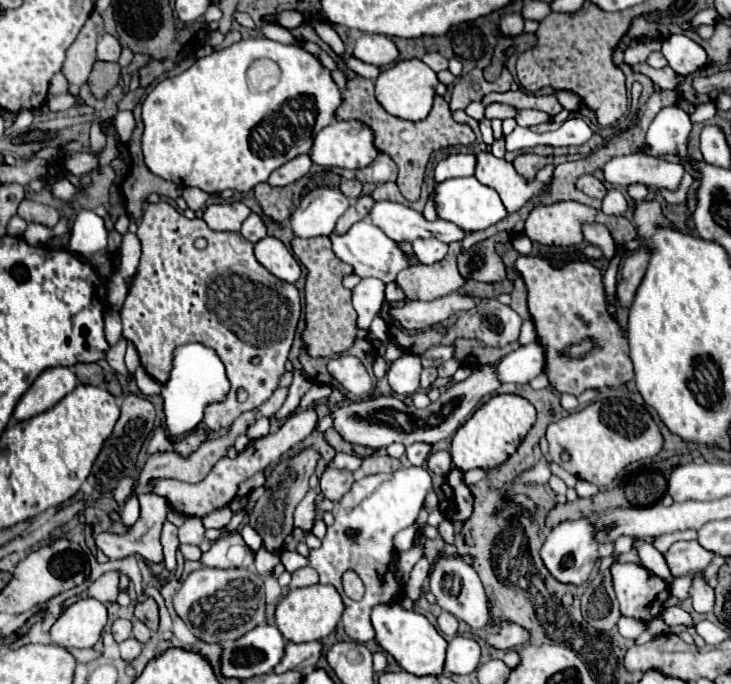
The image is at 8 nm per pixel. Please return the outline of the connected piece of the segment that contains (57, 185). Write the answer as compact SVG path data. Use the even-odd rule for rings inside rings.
M58 178L58 180L54 180L54 184L52 184L52 192L54 192L56 198L60 198L60 200L64 200L64 202L70 202L72 196L74 196L74 188L72 188L72 184L70 184L66 178Z

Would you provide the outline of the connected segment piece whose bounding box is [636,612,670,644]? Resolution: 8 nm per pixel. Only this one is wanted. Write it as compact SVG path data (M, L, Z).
M660 612L656 618L652 618L652 620L646 622L646 630L636 638L636 642L638 644L640 642L648 642L648 640L652 640L652 638L656 638L660 634L668 634L668 632L670 632L670 626L662 620L662 612Z

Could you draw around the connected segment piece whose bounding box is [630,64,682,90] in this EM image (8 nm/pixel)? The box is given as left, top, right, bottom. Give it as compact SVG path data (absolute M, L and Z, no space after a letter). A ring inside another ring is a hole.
M634 64L634 66L630 66L634 72L640 72L640 74L644 74L644 76L648 76L654 84L658 84L660 88L668 88L668 90L676 90L676 86L678 86L678 82L682 80L682 76L678 76L670 66L666 66L666 68L662 68L662 70L654 70L654 68L650 68L648 64Z

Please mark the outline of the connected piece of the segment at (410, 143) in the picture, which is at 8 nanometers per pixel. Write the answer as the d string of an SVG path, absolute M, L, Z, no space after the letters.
M352 76L346 82L346 86L342 88L342 104L336 110L336 118L338 120L360 120L368 128L372 128L374 144L376 144L378 152L392 156L392 160L396 162L396 166L398 166L396 184L398 184L400 192L404 194L404 198L410 202L416 202L420 198L420 188L422 188L426 164L428 164L428 158L432 156L432 152L446 148L446 146L452 146L452 144L468 146L474 142L474 132L470 130L470 126L458 124L452 120L450 108L442 96L434 98L434 108L424 120L408 122L408 120L402 120L402 118L388 114L374 96L374 82L360 78L360 76Z

